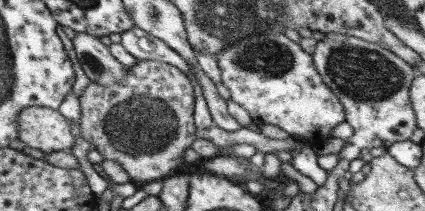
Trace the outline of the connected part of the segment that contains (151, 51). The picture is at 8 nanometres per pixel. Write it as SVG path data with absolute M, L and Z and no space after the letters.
M131 27L129 30L120 33L119 44L133 58L139 60L157 60L167 65L175 66L186 77L188 73L195 78L193 69L163 41L149 35L139 28Z

